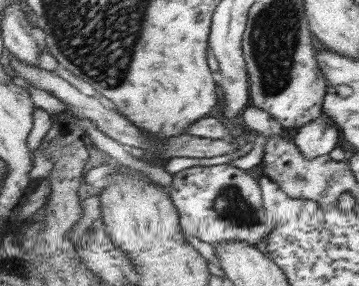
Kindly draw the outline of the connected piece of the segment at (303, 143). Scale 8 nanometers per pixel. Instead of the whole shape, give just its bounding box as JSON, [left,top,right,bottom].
[293,119,341,159]

